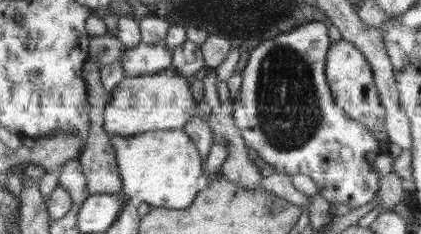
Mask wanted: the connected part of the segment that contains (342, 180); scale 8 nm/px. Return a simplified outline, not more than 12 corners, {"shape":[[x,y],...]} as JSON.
{"shape":[[313,21],[250,53],[233,117],[275,171],[373,201],[373,131],[335,103]]}

